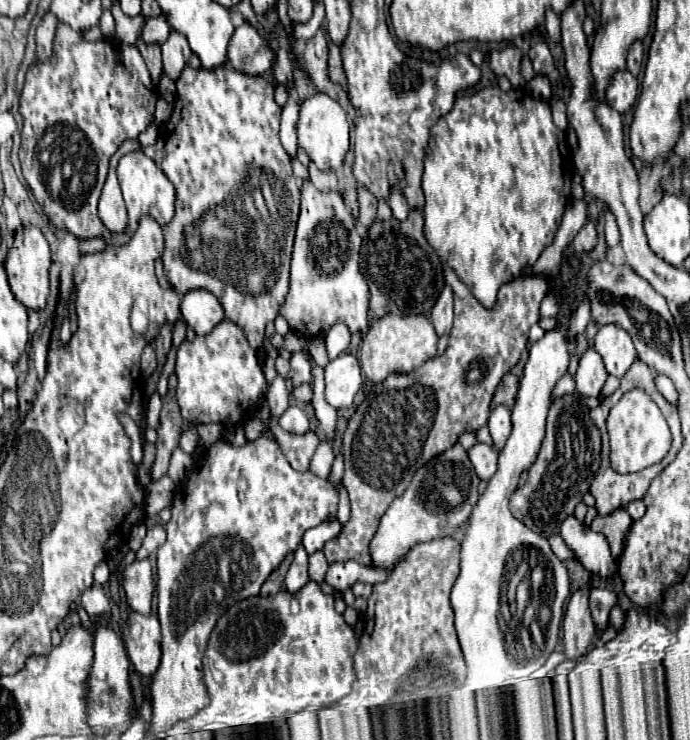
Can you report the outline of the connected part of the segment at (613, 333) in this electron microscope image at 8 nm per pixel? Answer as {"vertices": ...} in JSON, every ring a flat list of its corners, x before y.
{"vertices":[[601,326,593,338,593,348,603,358,605,370,617,378,623,378,637,358,629,334,619,326]]}

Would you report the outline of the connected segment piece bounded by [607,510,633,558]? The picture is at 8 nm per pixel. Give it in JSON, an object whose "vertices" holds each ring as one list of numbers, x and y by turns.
{"vertices":[[617,510,615,514,611,514,611,554,615,558,621,558,623,548,625,548,625,536,629,532,629,526,633,524,633,520,629,518,629,514,625,510]]}

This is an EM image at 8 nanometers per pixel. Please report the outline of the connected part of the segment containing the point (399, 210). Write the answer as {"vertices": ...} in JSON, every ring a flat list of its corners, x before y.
{"vertices":[[393,190,391,196,389,196,389,206,393,210,393,216,399,220,399,222,405,222,407,220,407,214,409,214,409,208,407,208,407,202,403,198,401,192]]}

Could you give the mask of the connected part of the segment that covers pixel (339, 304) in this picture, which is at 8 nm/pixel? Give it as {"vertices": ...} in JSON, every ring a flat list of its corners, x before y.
{"vertices":[[305,182,301,186,301,214,291,258,289,294,279,310,291,330,305,338,325,336,337,320,343,320,351,332,363,332,367,328,369,288,359,270,359,248,361,238,355,232,355,220,345,208,341,194,325,194,311,182]]}

